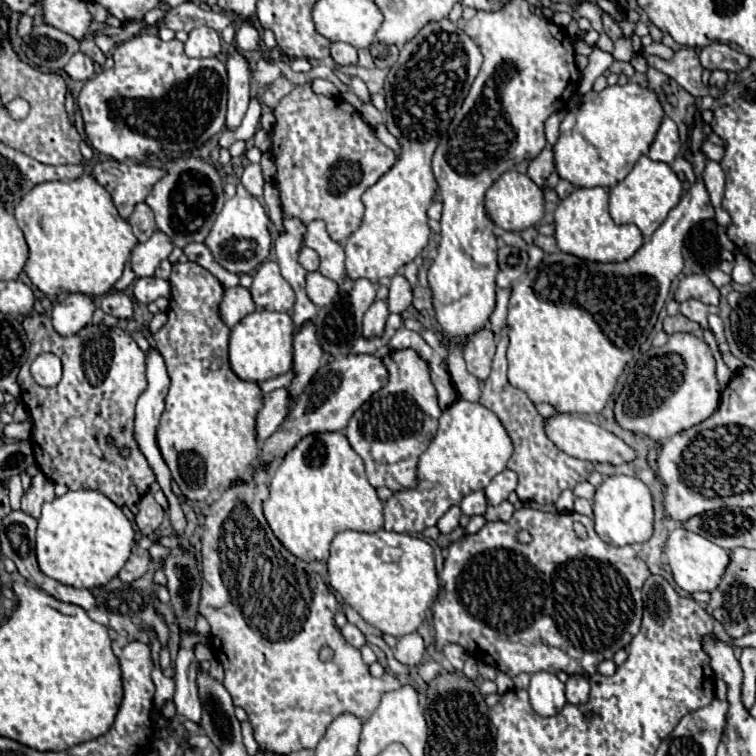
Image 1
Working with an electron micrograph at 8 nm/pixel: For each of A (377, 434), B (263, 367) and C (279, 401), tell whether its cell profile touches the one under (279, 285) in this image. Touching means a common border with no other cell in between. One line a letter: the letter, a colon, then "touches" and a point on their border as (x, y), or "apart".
A: apart
B: touches (273, 310)
C: apart

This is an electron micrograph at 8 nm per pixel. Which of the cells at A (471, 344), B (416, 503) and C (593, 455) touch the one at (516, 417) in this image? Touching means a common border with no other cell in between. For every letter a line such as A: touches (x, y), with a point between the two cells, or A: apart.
A: touches (492, 360)
B: touches (503, 427)
C: touches (561, 449)

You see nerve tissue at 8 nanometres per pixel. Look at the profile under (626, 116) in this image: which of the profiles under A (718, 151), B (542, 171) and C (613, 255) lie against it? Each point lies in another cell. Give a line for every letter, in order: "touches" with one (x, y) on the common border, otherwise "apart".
A: apart
B: touches (554, 158)
C: touches (592, 187)

